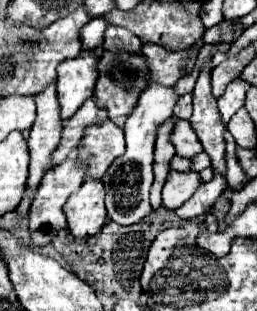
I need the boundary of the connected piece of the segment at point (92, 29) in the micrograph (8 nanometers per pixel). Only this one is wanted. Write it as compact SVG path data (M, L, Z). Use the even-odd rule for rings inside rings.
M98 16L94 20L90 20L84 28L82 28L82 46L84 50L94 50L94 46L100 46L104 42L104 32L110 26L110 22L104 16Z

